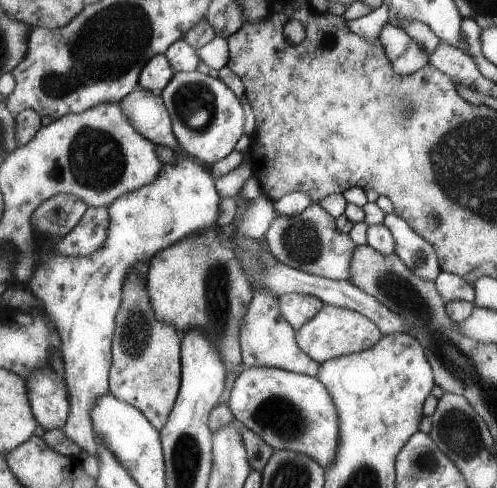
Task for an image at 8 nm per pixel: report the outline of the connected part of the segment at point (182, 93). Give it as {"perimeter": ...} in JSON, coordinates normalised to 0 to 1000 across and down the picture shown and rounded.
{"perimeter":[[[350,145],[342,170],[322,191],[342,230],[352,279],[364,303],[398,330],[423,344],[433,332],[459,320],[491,275],[495,225],[481,201],[443,162],[423,158],[398,145]]]}

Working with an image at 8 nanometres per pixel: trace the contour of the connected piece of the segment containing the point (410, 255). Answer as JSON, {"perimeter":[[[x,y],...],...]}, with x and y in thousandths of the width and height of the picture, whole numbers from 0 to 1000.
{"perimeter":[[[795,436],[779,439],[767,457],[787,471],[795,523],[803,525],[837,566],[875,578],[891,553],[873,504],[847,486],[811,445]]]}

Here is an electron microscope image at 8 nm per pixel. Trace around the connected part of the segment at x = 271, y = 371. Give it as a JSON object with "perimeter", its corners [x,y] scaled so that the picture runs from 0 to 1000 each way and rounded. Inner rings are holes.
{"perimeter":[[[493,752],[465,795],[453,836],[555,924],[618,930],[650,953],[652,963],[674,949],[684,910],[684,852],[672,816],[640,775],[551,752]]]}

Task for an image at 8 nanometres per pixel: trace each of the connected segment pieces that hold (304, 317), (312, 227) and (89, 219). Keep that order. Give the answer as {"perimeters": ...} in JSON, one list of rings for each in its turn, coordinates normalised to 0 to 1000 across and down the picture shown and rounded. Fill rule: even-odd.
{"perimeters":[[[[571,600],[559,609],[561,629],[567,633],[569,648],[596,678],[630,648],[636,648],[654,625],[628,605]]],[[[628,414],[606,439],[553,443],[531,484],[545,518],[575,545],[668,574],[706,578],[706,533],[720,502],[676,465],[676,447],[642,414]]],[[[181,424],[165,455],[131,486],[113,492],[117,520],[179,527],[209,504],[225,459],[219,424]]]]}

